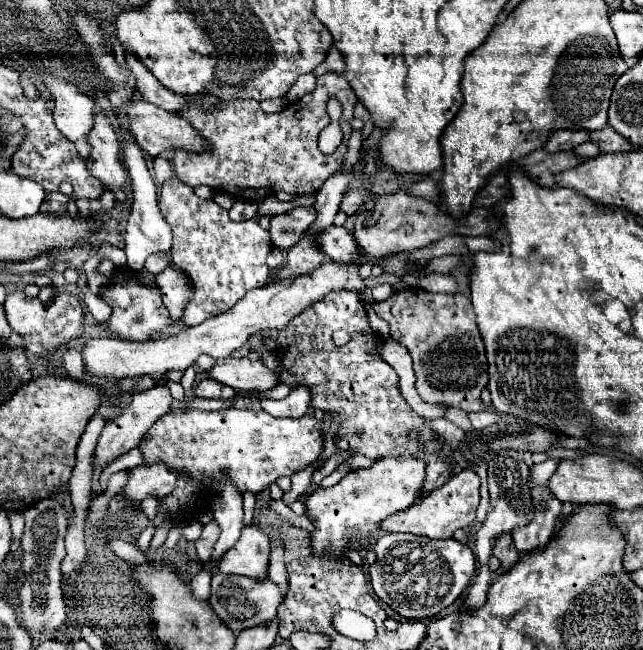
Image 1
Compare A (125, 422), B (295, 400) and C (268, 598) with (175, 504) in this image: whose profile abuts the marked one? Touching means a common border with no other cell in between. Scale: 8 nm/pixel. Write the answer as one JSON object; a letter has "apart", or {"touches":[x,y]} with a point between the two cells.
{"A":{"touches":[153,424]},"B":{"touches":[281,416]},"C":"apart"}

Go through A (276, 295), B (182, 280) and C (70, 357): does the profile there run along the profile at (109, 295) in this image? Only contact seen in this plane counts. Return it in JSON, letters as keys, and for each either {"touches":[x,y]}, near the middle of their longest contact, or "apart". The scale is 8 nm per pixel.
{"A":{"touches":[132,340]},"B":{"touches":[164,304]},"C":"apart"}

